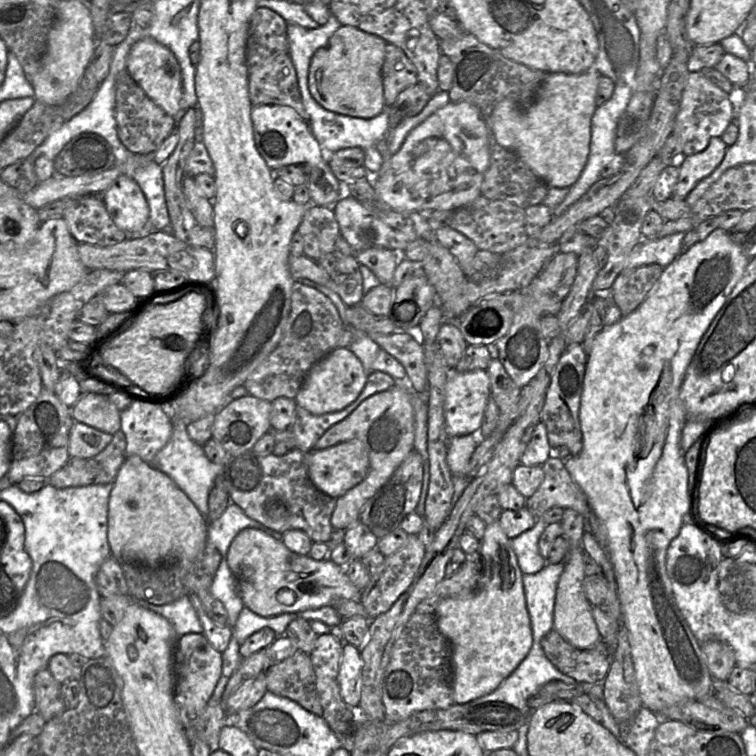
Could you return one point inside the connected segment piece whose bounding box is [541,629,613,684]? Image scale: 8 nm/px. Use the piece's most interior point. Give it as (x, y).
(592, 665)

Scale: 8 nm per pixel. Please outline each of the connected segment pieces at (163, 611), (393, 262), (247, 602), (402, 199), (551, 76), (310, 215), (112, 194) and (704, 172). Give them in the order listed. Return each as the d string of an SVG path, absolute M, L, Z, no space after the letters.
M189 596L181 597L165 605L154 605L135 598L132 598L132 601L166 618L179 637L188 633L201 634L204 632Z
M369 248L355 253L359 264L368 267L381 284L390 285L401 254L385 248Z
M245 528L232 541L227 562L236 579L244 607L262 617L332 606L339 599L358 600L361 594L344 567L328 558L314 560L289 550L283 541L262 530Z
M449 102L411 130L401 148L391 156L389 169L373 181L376 200L384 208L396 211L455 211L481 195L481 186L489 164L488 126L479 109L469 102Z
M594 68L580 74L547 73L534 101L522 109L512 98L498 102L491 114L491 130L500 146L513 151L549 188L570 188L578 180L589 155L591 119L601 75Z
M310 205L298 227L302 235L304 255L319 261L324 255L334 252L340 234L333 207Z
M121 175L102 194L107 212L118 228L127 234L139 233L149 218L149 207L138 183Z
M713 137L706 149L686 156L679 168L679 177L672 197L685 199L698 182L709 176L721 164L727 149L728 146L721 137Z

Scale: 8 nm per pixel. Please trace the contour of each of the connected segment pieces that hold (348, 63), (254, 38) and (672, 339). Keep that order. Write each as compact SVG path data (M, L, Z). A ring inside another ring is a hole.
M341 26L313 55L309 91L326 110L358 118L373 118L386 109L382 66L387 42L356 27Z
M257 7L250 19L246 42L246 64L248 73L248 92L253 106L276 104L293 108L308 122L299 90L297 74L290 57L287 38L288 22L267 7Z
M718 228L705 240L697 242L687 252L681 253L676 260L664 268L654 289L635 311L623 316L617 323L604 327L596 335L587 357L579 412L579 421L583 434L583 448L579 455L571 456L567 460L564 460L565 466L573 480L586 496L592 512L606 530L607 553L615 573L622 612L622 623L627 627L629 633L632 660L641 701L644 707L655 714L659 714L666 708L682 701L696 700L713 693L712 686L714 679L705 662L705 655L702 652L701 644L693 635L687 621L677 606L672 584L666 571L666 553L672 540L679 534L683 523L691 522L692 525L695 525L692 518L693 499L691 484L688 485L688 470L684 462L684 455L680 450L681 432L688 420L685 407L680 398L682 382L701 338L723 307L735 285L742 278L749 261L750 259L731 240L728 231Z

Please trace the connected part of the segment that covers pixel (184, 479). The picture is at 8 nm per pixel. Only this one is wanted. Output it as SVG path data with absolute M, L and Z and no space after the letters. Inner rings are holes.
M172 420L171 437L150 464L168 475L207 519L209 492L214 487L215 478L223 474L224 465L216 464L207 458L203 447L189 437L187 424L180 420Z

